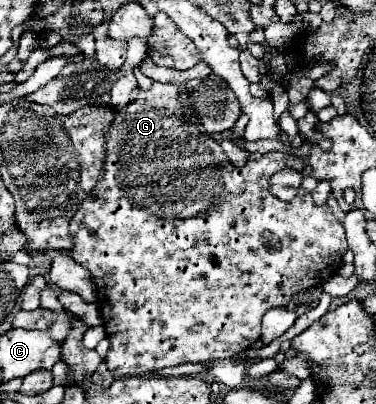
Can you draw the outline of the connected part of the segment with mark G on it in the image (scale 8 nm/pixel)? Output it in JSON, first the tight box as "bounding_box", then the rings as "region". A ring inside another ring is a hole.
{"bounding_box":[70,83,346,377],"region":[[[154,83],[150,91],[140,91],[136,101],[128,103],[124,109],[118,111],[118,119],[112,123],[110,131],[106,133],[106,163],[104,163],[104,173],[98,185],[90,191],[90,197],[82,201],[78,211],[74,213],[70,221],[70,233],[74,237],[74,249],[72,257],[84,265],[98,289],[98,309],[104,319],[106,335],[110,339],[110,351],[106,355],[106,365],[112,371],[114,377],[126,377],[126,375],[144,375],[152,373],[164,367],[176,367],[182,363],[194,363],[194,361],[216,361],[216,359],[230,359],[242,351],[246,351],[252,341],[260,337],[260,321],[262,315],[272,309],[272,307],[284,307],[292,299],[294,293],[314,287],[314,285],[324,285],[332,275],[342,265],[342,253],[346,251],[346,235],[342,223],[332,215],[328,207],[316,207],[312,203],[312,197],[308,191],[300,187],[298,195],[292,201],[282,201],[270,193],[270,177],[278,169],[302,169],[300,157],[288,155],[288,153],[250,153],[248,161],[242,167],[236,167],[226,153],[222,151],[220,143],[214,141],[212,137],[194,131],[190,115],[184,115],[182,105],[180,105],[180,87],[170,85],[170,83]]]}

